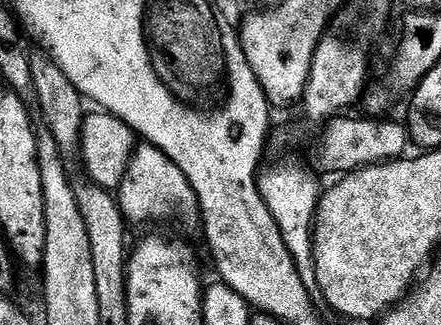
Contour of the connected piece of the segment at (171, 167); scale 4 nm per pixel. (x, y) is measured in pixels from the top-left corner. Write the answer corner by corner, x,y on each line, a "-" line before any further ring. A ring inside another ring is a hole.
141,143
134,148
133,156
124,169
119,181
119,204
126,222
132,221
161,221
173,212
182,213
185,217
196,218
197,196
183,171
163,155
155,146

